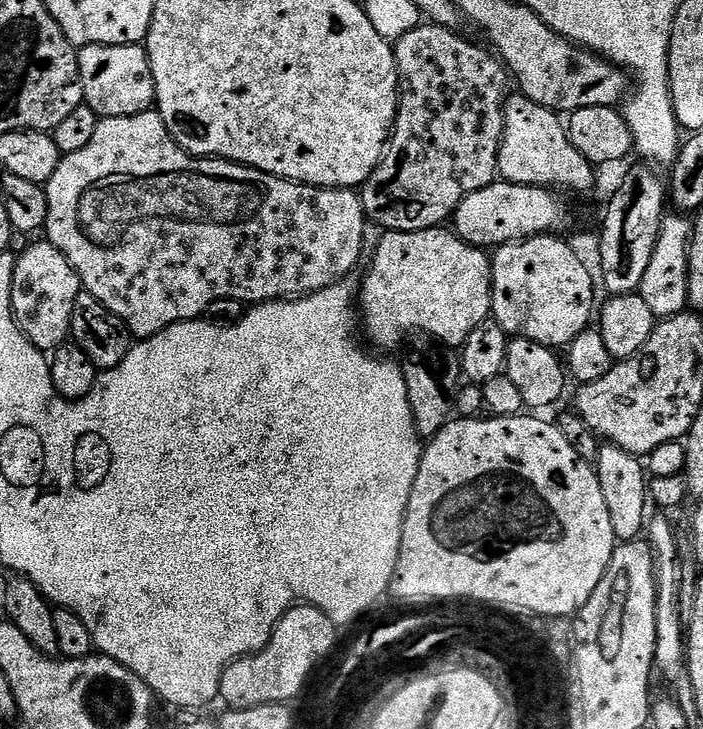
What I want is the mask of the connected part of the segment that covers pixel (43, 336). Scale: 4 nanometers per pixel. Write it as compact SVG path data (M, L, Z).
M24 252L15 257L12 310L26 339L48 354L69 339L76 299L82 291L78 274L60 252Z

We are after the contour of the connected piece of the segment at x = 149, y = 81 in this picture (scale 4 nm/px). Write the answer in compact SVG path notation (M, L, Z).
M91 44L79 49L80 81L84 103L103 118L122 118L149 111L156 102L156 83L150 66L147 47L139 44L114 46Z

